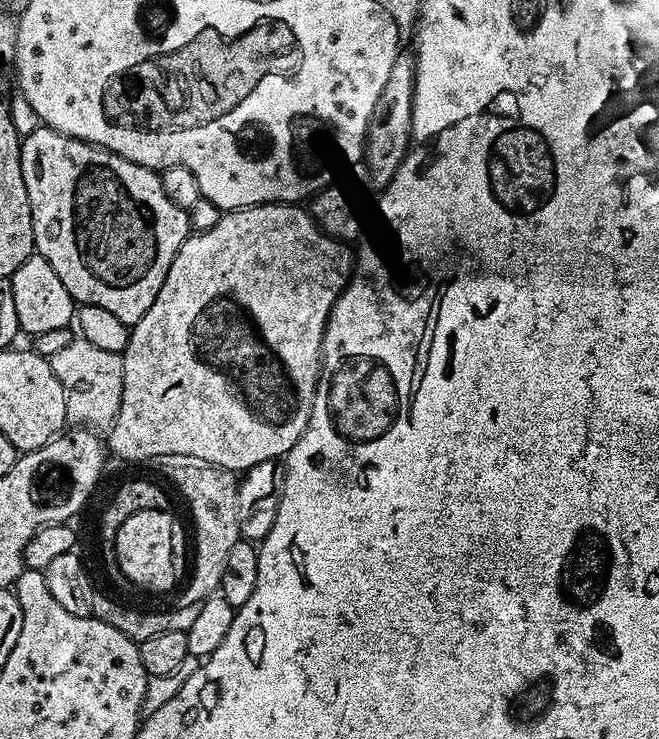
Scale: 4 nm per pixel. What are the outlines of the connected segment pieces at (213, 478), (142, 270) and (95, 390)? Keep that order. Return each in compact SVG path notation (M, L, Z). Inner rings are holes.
M170 454L159 457L160 472L184 495L188 512L192 515L192 528L196 531L196 557L192 560L192 577L181 594L179 603L203 602L219 593L222 570L226 570L226 556L242 539L238 530L237 473L229 468L214 466L186 454Z
M43 126L35 128L29 136L23 137L20 145L20 161L22 162L22 182L26 182L26 194L32 211L32 233L34 234L34 248L39 256L46 258L50 266L54 266L54 274L62 278L62 286L72 295L77 305L102 306L102 310L110 310L110 314L122 318L126 325L138 323L150 310L154 298L158 298L158 290L162 290L162 282L178 254L178 250L190 235L189 213L183 208L174 206L170 198L166 198L166 190L162 190L160 172L130 162L118 154L114 154L105 148L99 148L96 144L88 144L85 140L76 140L52 128Z
M73 338L70 346L58 350L58 354L50 359L58 382L62 382L69 421L89 430L107 429L111 426L116 421L122 402L123 355L110 350L98 350L98 346L90 346L90 342L82 338Z

